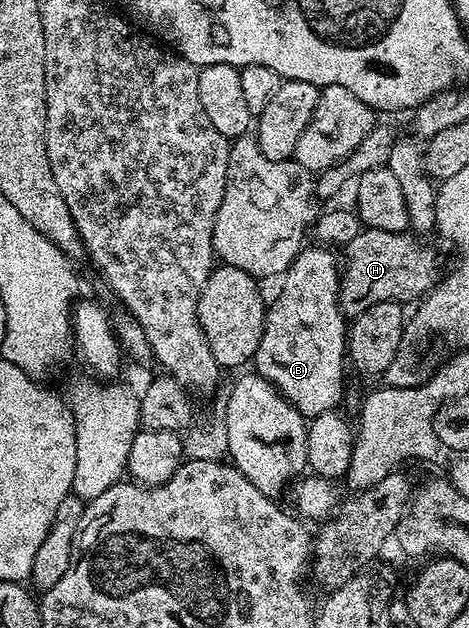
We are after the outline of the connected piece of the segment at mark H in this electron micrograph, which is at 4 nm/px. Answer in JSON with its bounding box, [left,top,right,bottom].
[339,227,441,317]

